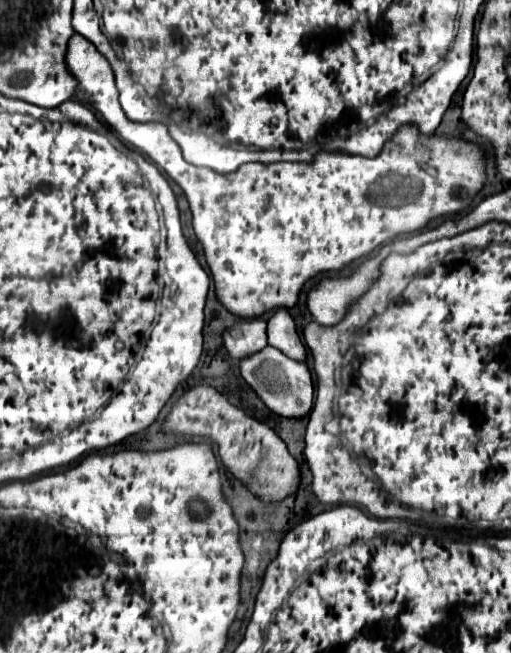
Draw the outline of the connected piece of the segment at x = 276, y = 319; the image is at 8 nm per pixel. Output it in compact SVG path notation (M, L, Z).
M279 308L273 312L273 316L267 322L267 338L269 344L279 348L283 354L287 354L293 360L305 360L305 346L297 334L295 320L285 308Z

